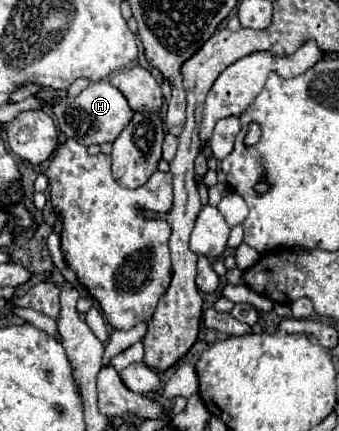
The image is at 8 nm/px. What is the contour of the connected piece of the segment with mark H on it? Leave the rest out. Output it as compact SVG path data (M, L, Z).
M96 81L90 83L80 95L76 97L62 97L56 99L52 103L52 113L58 121L60 131L68 137L68 139L76 139L80 145L102 145L102 143L112 143L120 131L124 129L124 123L128 123L128 119L132 117L132 109L128 107L128 101L124 99L124 95L108 81Z

